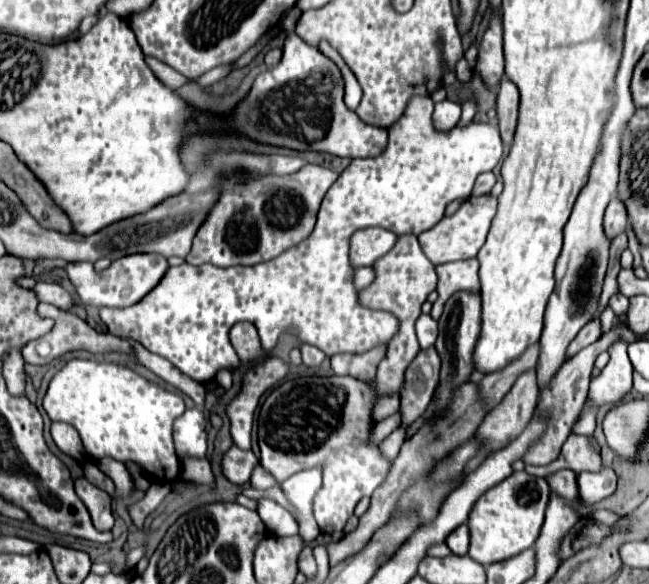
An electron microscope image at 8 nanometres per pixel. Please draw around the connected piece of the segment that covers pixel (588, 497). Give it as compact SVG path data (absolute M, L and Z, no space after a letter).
M603 465L599 471L583 471L577 475L579 495L587 505L593 505L615 493L617 475L613 467Z

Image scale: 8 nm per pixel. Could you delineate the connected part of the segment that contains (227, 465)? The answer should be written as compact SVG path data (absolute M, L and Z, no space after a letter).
M231 447L223 455L223 473L231 483L243 485L251 479L253 469L257 467L259 459L253 455L253 451L241 451L239 447Z

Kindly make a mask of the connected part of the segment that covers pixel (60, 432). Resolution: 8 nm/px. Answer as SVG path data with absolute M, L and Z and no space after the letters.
M53 423L51 425L51 437L55 441L55 445L65 453L71 455L75 459L83 459L83 445L79 439L79 433L75 431L75 427L67 425L67 423Z

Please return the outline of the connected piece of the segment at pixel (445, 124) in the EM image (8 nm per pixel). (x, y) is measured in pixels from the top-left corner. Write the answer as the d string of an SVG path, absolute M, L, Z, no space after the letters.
M441 101L435 105L435 113L433 113L433 123L435 127L439 127L441 131L449 131L453 129L461 119L461 105L453 103L453 101Z

